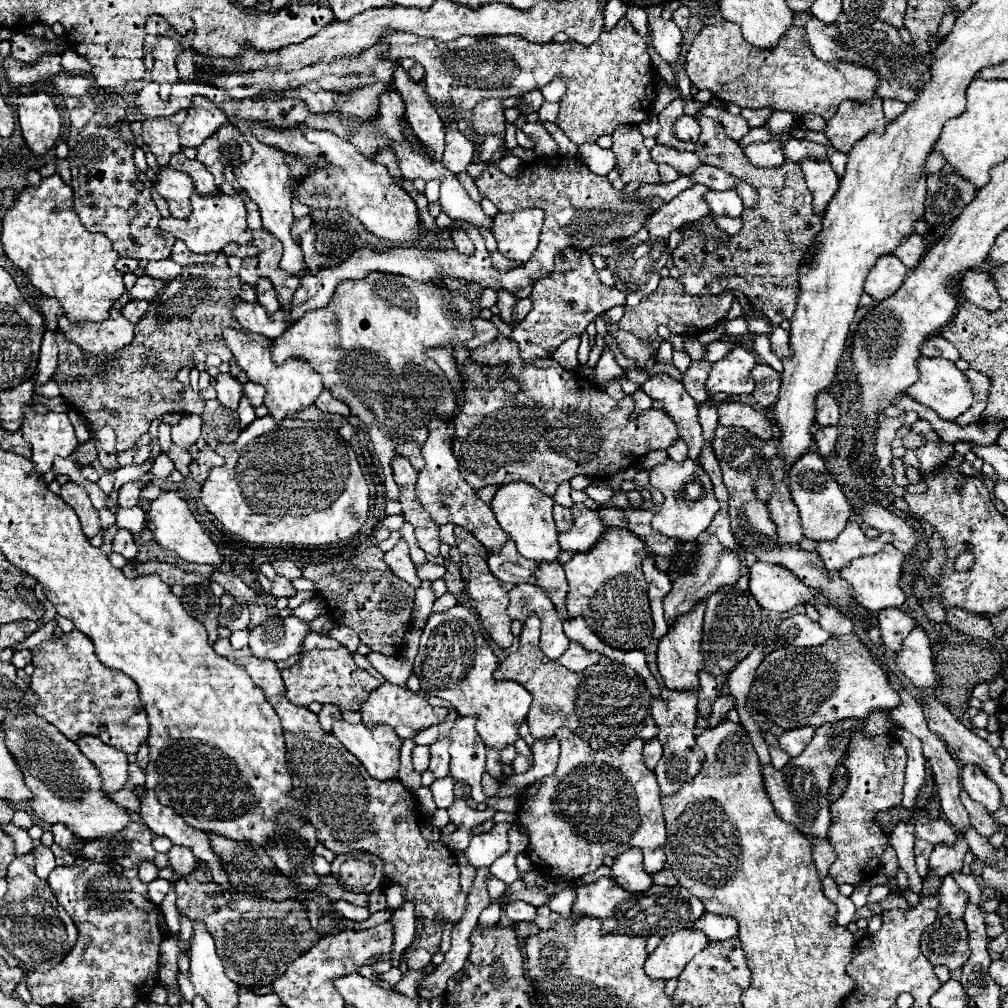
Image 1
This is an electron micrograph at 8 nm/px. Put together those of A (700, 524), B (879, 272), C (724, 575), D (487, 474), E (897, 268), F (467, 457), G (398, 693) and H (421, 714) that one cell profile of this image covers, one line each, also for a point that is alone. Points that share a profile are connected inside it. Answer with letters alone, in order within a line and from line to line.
A
B E
C
D F
G H

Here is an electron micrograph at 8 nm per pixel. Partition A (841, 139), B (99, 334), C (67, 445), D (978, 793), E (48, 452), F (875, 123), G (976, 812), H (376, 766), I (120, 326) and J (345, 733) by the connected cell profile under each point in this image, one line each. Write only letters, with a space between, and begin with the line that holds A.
A F
B I
C E
D
G
H J

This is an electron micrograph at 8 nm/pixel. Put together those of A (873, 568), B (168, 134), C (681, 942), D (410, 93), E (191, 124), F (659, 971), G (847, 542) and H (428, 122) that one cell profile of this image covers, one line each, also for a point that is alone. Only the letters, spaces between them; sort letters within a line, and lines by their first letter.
A
B
C F
D H
E
G

